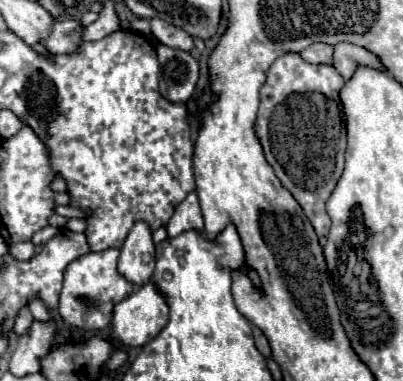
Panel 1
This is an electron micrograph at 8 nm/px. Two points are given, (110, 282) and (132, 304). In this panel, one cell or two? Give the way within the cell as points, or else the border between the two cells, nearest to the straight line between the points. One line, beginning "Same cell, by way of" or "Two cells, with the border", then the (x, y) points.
Two cells, with the border (109, 328), (111, 326), (114, 304), (124, 300), (135, 288)

